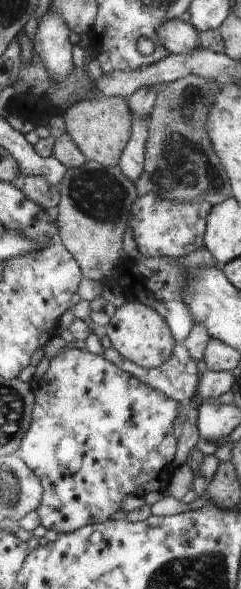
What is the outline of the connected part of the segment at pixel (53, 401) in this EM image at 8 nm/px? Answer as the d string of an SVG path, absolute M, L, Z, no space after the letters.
M66 347L62 353L51 359L50 362L50 369L46 374L39 380L31 382L37 396L37 403L33 412L34 422L32 428L25 435L25 442L20 450L25 461L40 476L45 486L45 497L38 510L43 520L43 526L48 530L55 530L60 536L64 533L73 533L88 525L110 520L124 506L126 498L132 496L132 494L142 496L149 492L163 493L170 490L173 476L179 468L177 462L179 438L174 436L174 432L176 432L174 426L176 426L178 417L183 414L182 403L175 398L170 398L168 394L157 388L151 388L147 382L140 380L139 376L134 376L131 372L121 369L120 366L109 361L106 356L94 354L86 348L73 349Z

